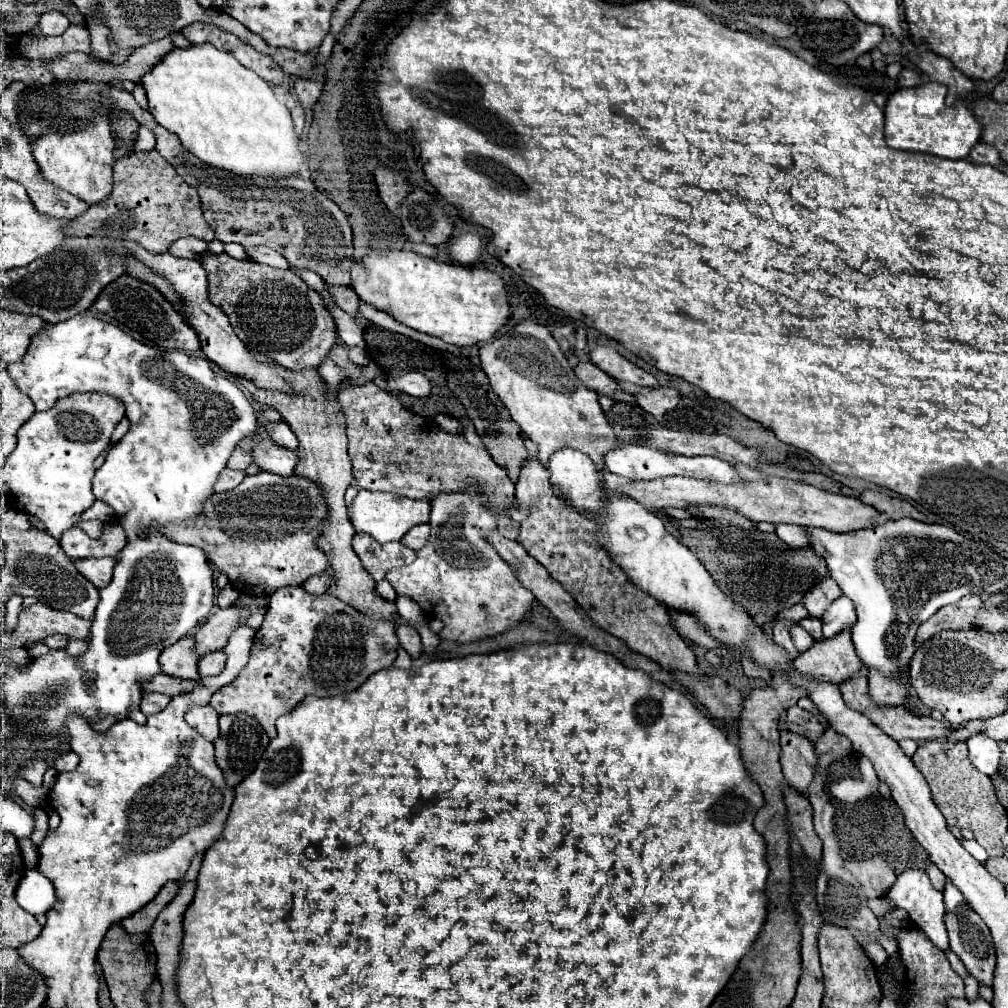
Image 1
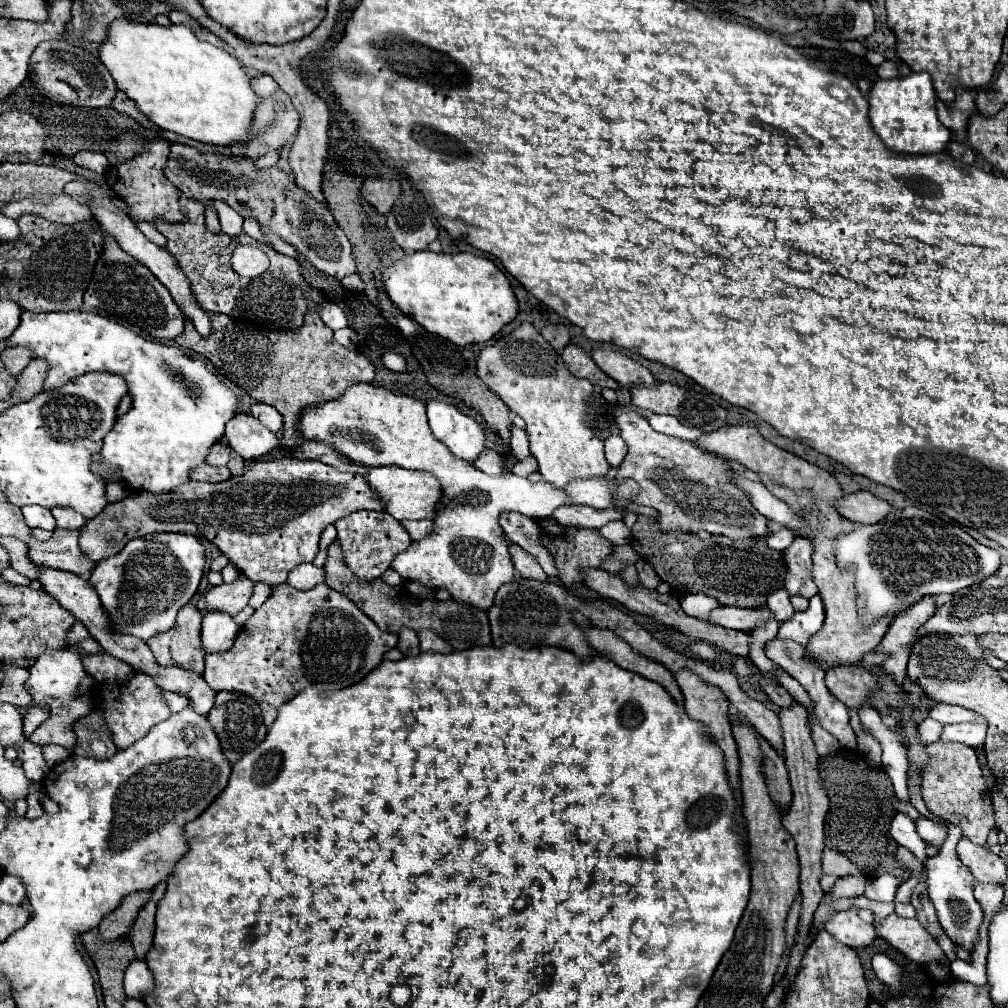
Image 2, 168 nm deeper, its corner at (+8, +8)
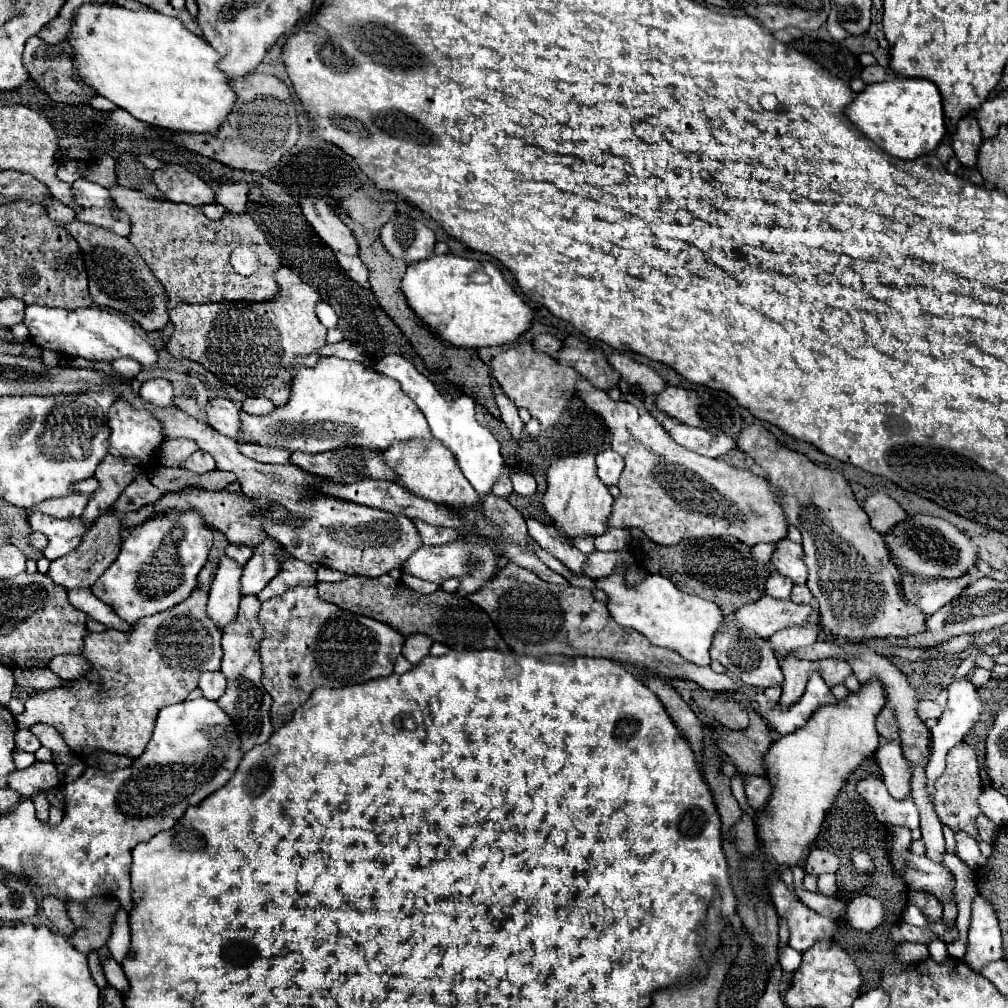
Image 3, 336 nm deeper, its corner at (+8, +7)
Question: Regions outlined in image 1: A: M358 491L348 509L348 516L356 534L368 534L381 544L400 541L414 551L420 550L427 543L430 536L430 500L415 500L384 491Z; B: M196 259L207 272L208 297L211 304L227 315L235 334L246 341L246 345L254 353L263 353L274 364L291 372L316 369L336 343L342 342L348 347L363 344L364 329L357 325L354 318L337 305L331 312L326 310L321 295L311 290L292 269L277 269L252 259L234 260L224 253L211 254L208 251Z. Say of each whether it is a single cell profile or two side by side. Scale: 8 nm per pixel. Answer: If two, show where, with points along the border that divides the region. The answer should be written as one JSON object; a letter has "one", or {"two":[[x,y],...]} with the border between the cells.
{"A":{"two":[[427,523],[413,525],[400,540]]},"B":{"two":[[331,312],[335,327],[339,341]]}}

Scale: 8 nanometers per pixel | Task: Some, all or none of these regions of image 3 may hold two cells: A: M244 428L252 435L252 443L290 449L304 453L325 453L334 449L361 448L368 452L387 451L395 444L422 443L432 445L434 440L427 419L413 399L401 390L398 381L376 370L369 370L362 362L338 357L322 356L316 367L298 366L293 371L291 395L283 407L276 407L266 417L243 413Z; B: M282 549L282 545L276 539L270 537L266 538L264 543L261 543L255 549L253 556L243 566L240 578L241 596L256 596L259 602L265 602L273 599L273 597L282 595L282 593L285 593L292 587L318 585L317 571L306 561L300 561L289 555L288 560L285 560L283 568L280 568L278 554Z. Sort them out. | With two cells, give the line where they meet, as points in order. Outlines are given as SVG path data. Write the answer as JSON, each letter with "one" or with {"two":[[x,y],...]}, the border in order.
{"A":"one","B":{"two":[[280,568],[276,575],[255,595]]}}

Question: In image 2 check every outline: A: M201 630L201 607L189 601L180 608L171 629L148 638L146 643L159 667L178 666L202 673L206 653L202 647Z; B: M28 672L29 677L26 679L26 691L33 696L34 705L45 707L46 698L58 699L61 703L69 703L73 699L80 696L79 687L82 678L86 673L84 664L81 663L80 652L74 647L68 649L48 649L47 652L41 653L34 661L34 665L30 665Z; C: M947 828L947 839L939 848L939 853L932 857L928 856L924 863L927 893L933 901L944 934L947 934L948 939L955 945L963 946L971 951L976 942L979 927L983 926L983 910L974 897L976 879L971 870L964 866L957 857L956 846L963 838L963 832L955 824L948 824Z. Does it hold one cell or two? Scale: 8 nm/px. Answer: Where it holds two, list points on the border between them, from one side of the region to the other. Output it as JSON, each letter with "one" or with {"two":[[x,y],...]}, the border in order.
{"A":"one","B":"one","C":"one"}

